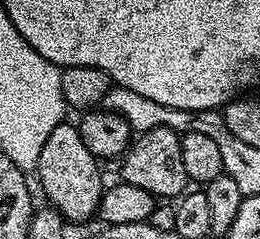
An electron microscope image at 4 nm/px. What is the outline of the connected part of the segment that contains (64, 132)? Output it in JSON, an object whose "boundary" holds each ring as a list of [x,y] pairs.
{"boundary":[[[64,122],[49,134],[44,148],[41,150],[41,158],[37,169],[39,184],[47,195],[46,203],[56,208],[64,221],[87,220],[94,217],[99,210],[99,200],[103,197],[105,181],[99,173],[100,161],[85,146],[78,127],[74,123]]]}

